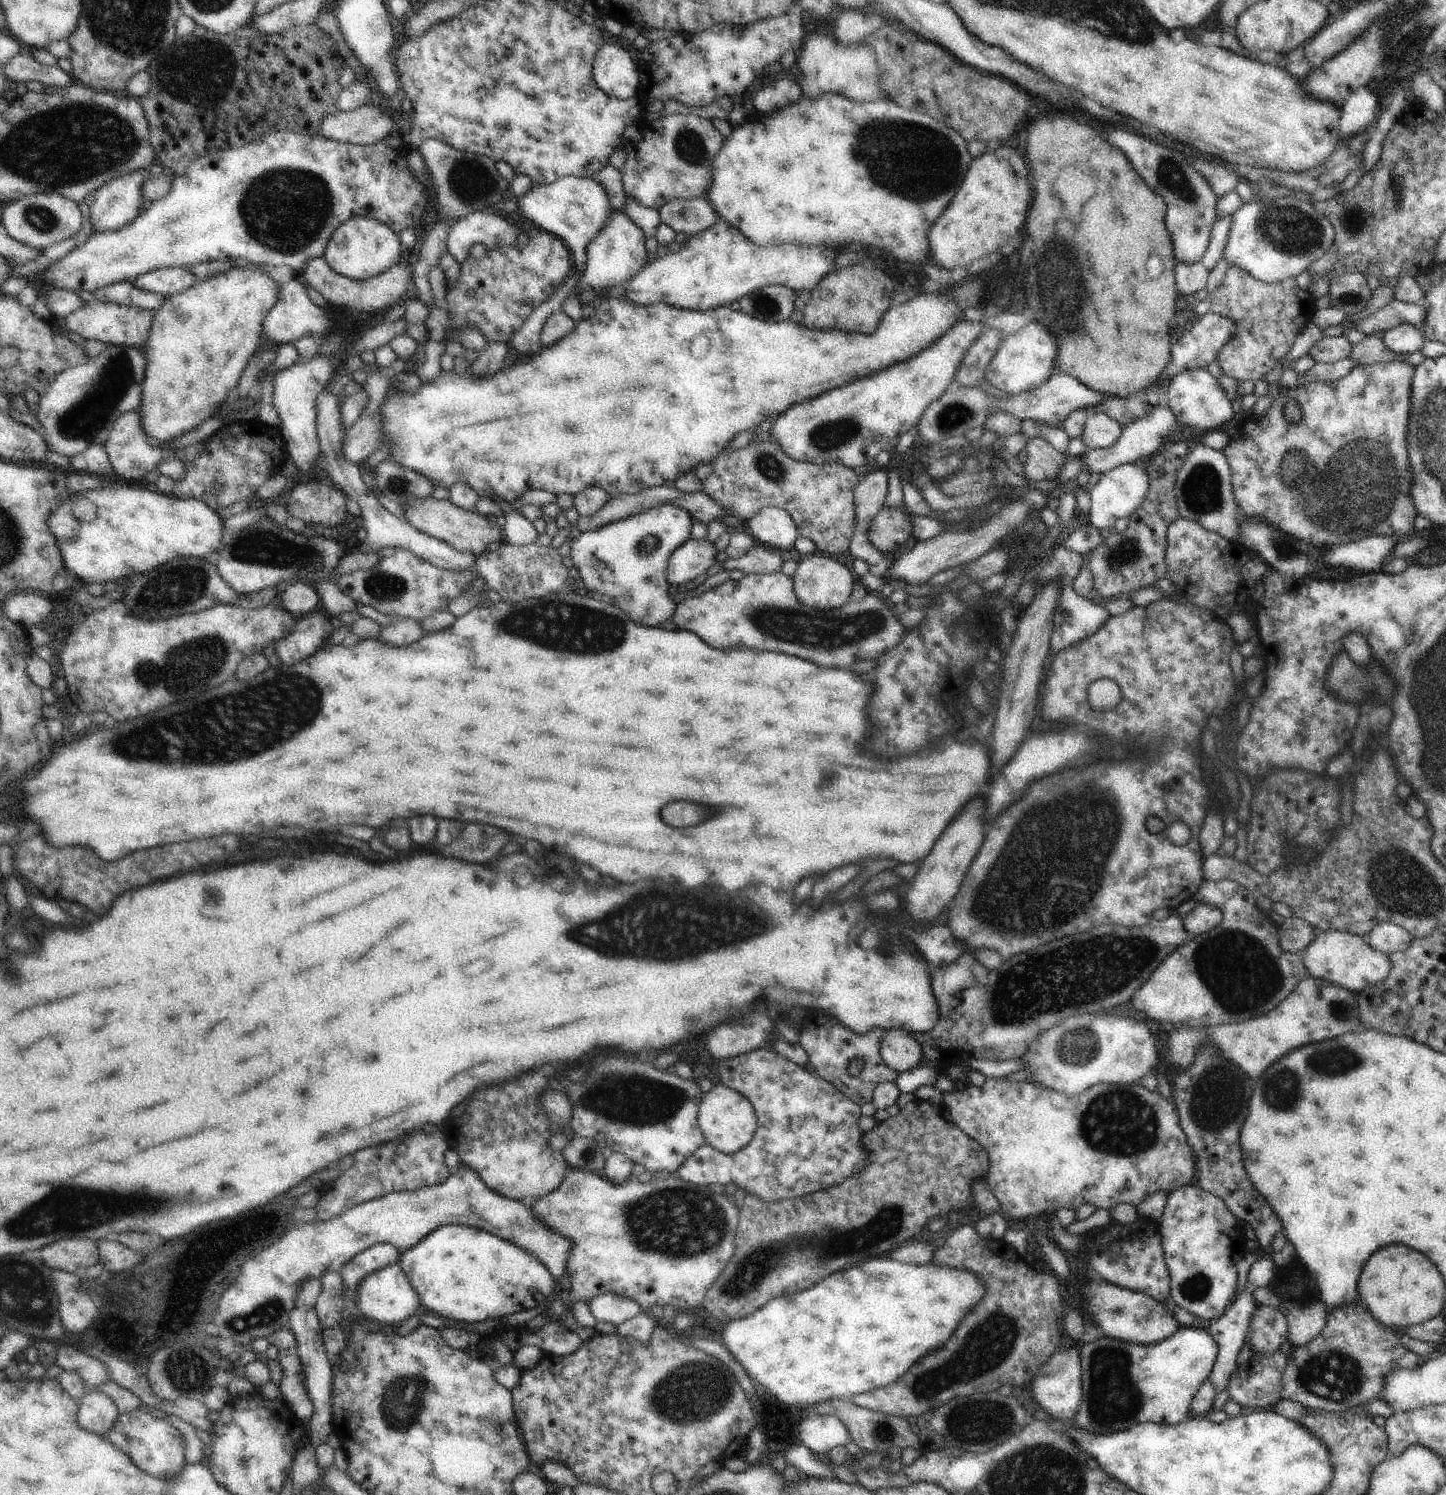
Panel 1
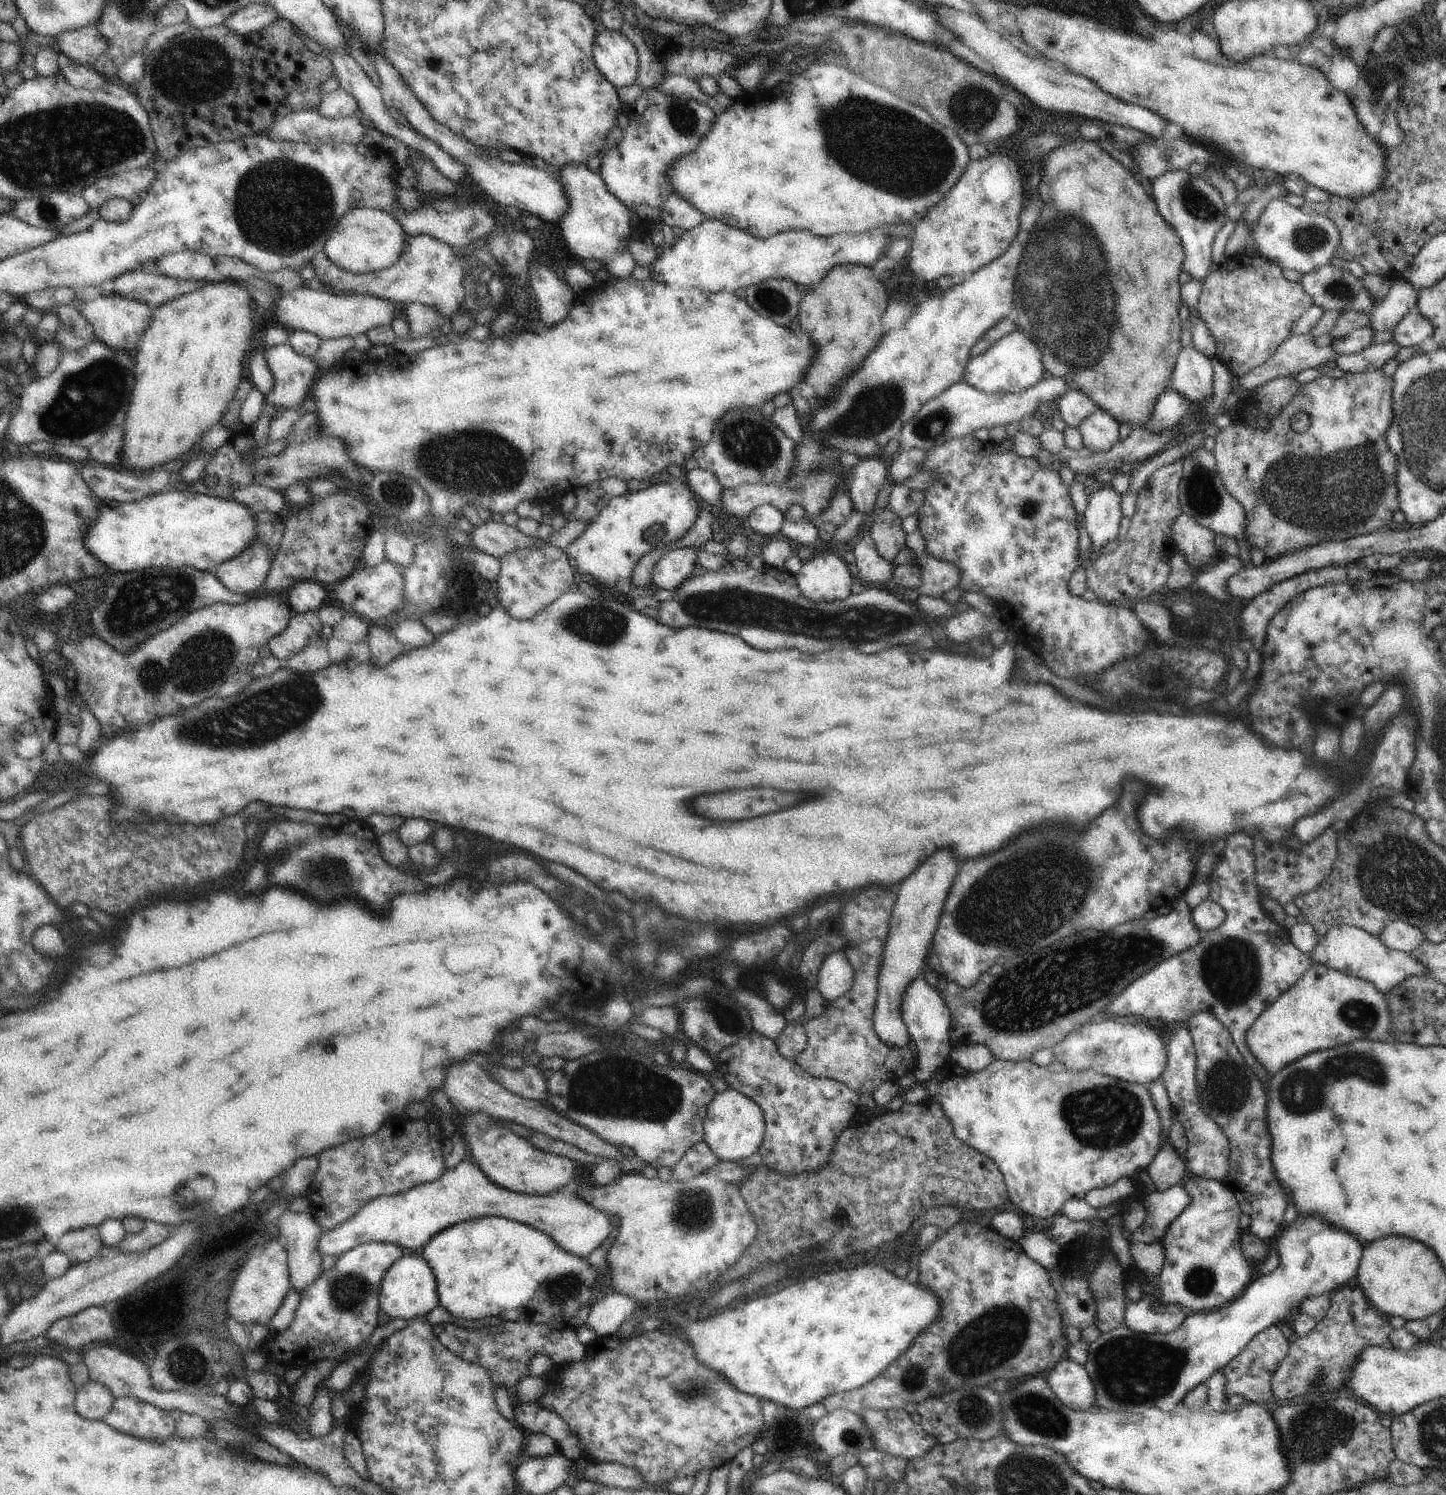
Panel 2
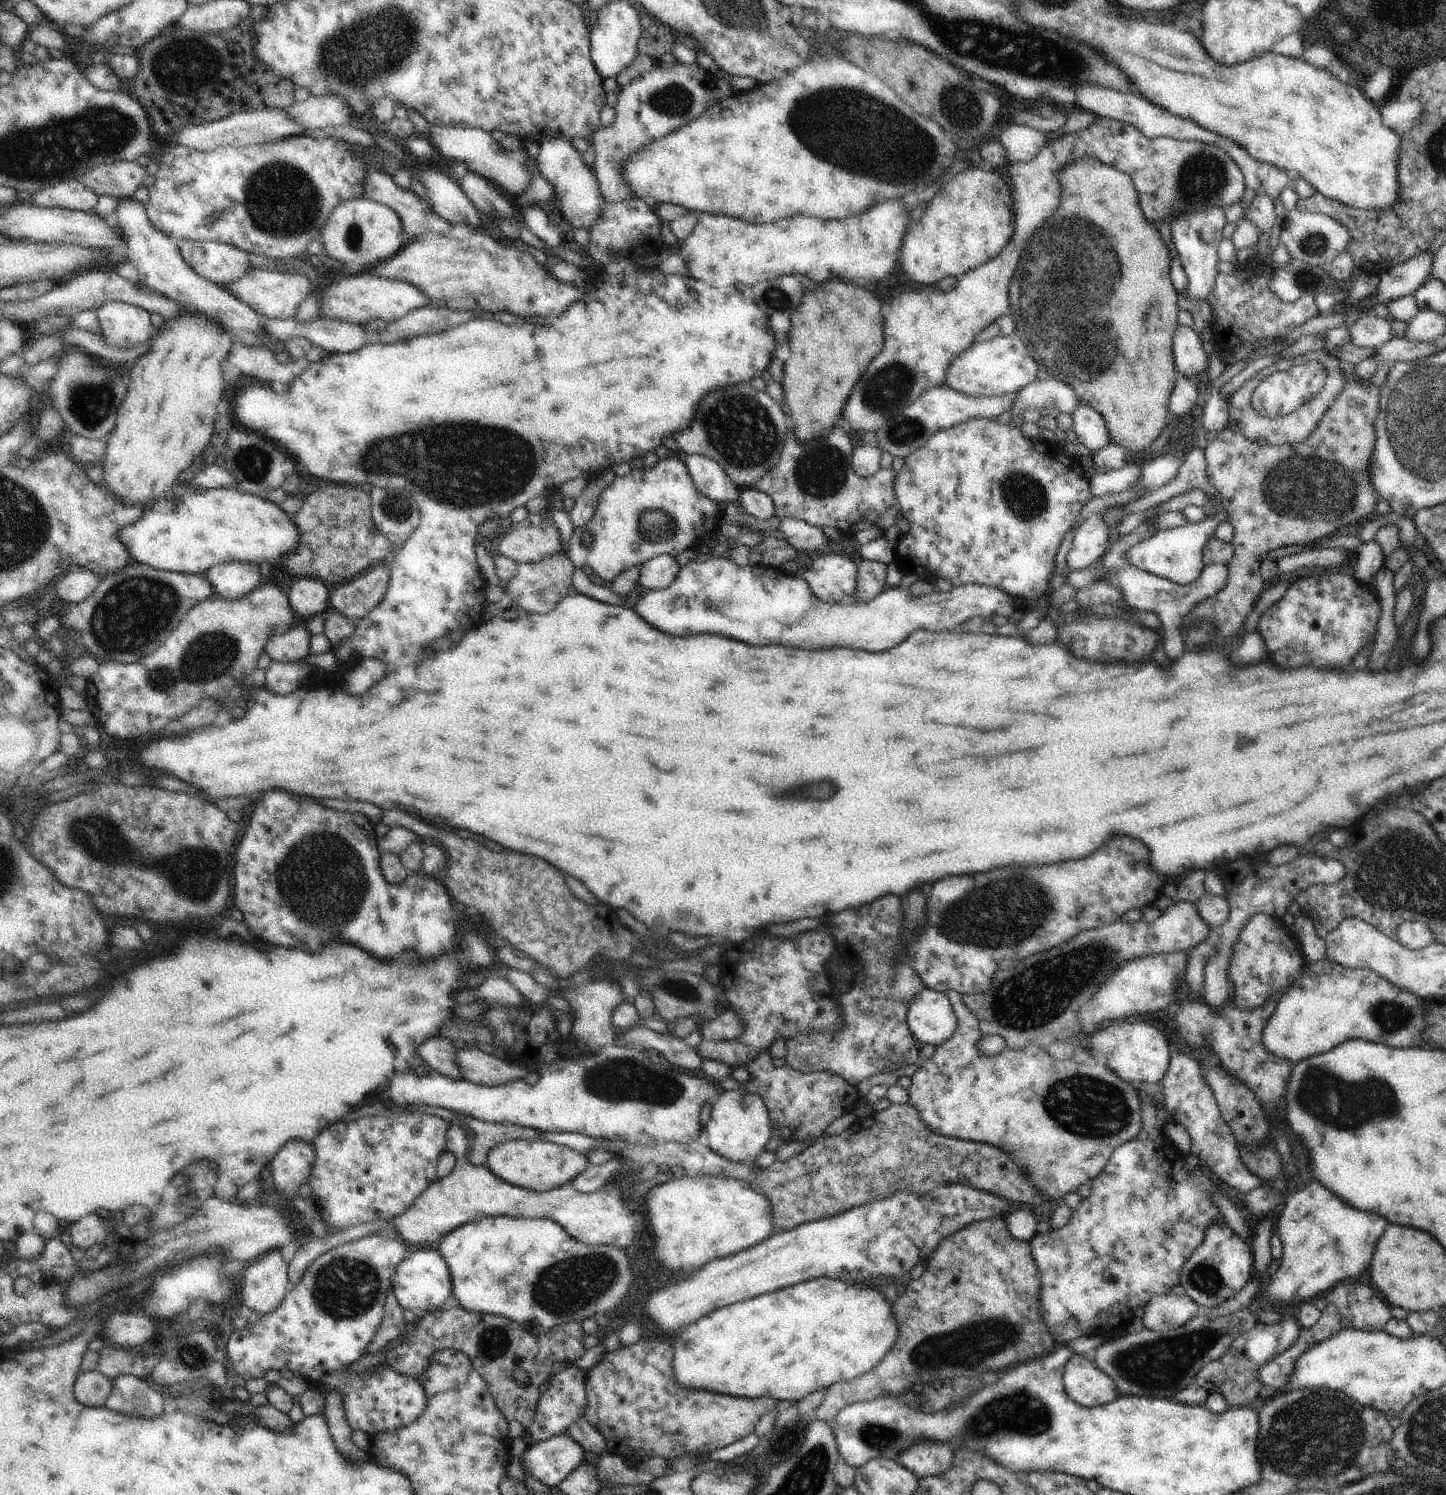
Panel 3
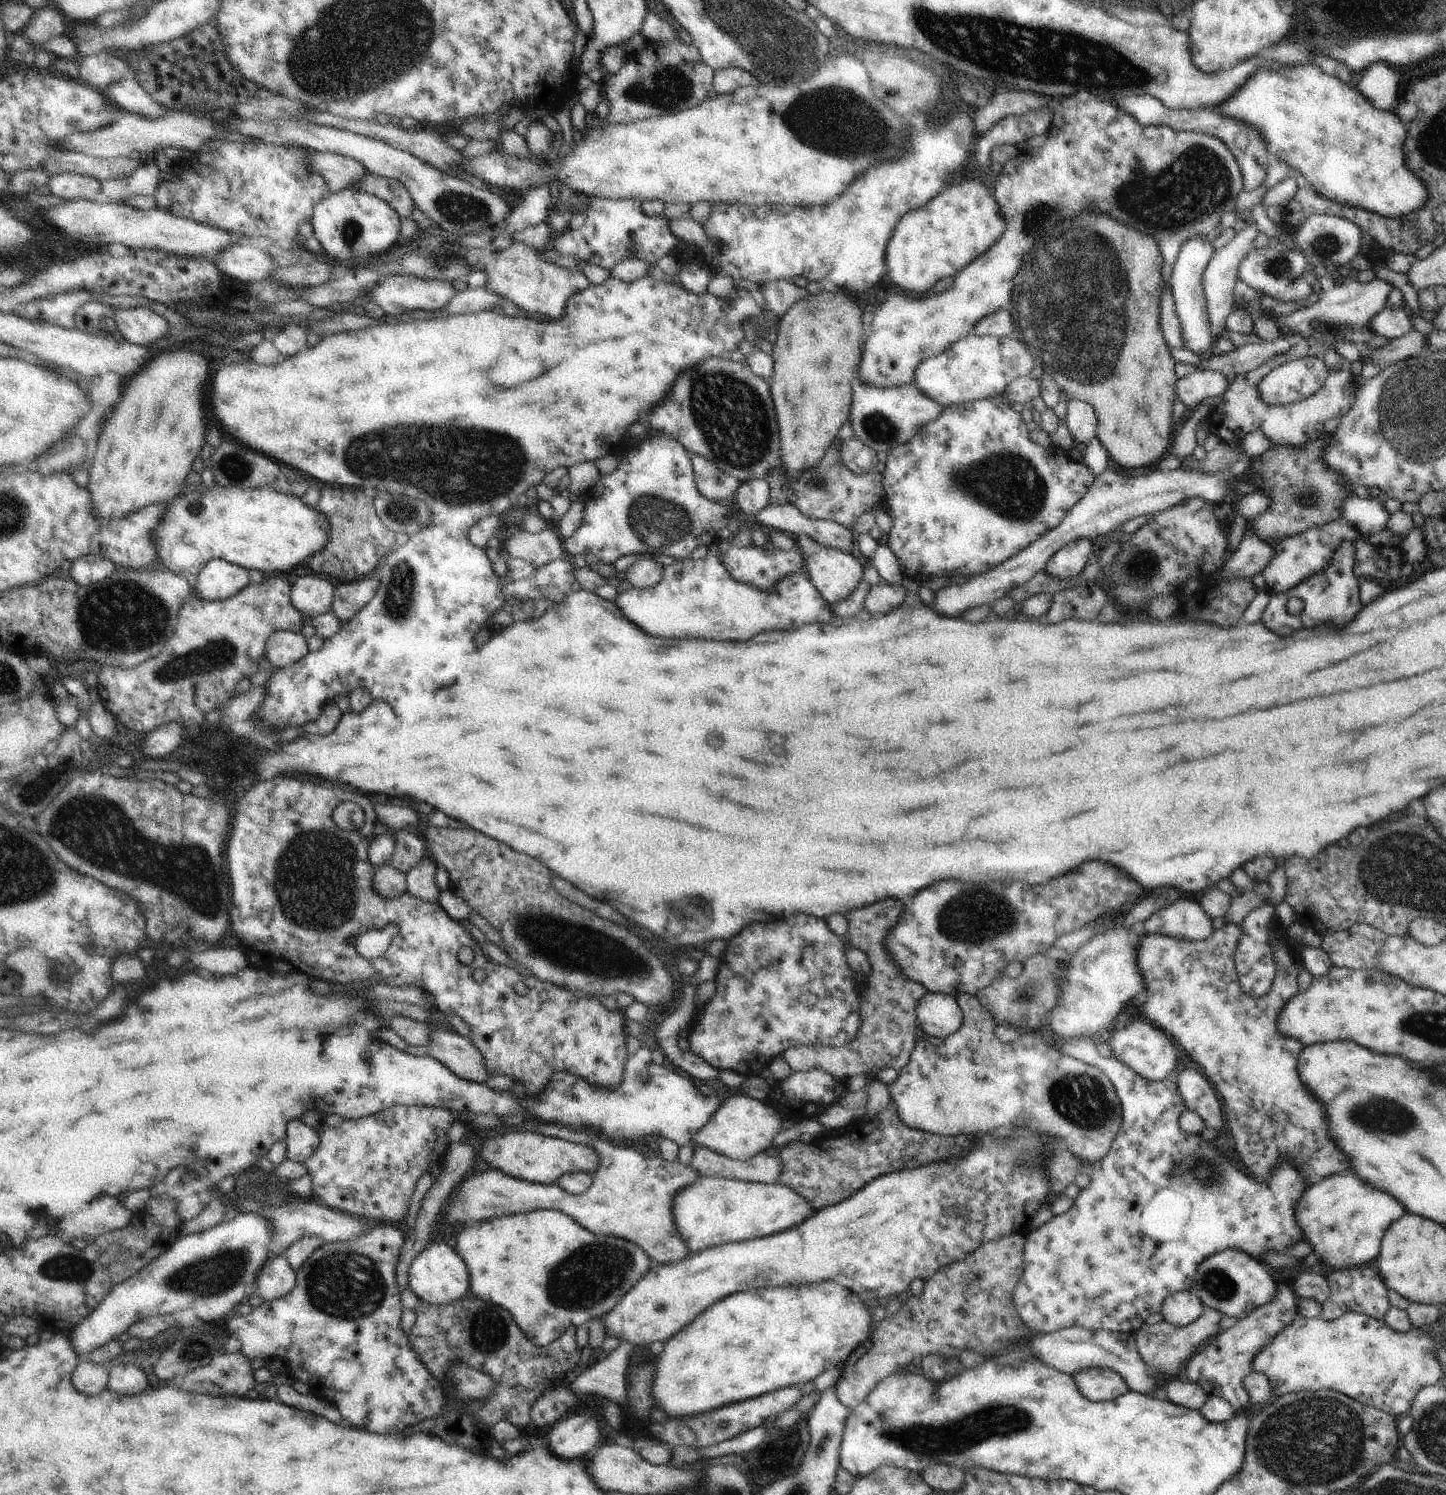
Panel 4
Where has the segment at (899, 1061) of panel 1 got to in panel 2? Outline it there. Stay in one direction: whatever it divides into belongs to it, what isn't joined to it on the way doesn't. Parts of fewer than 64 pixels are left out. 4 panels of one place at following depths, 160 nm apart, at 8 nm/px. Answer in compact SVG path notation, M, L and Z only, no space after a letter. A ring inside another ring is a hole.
M946 848L936 850L912 876L900 884L900 894L890 920L890 936L887 936L883 960L879 970L878 986L875 990L873 1028L875 1033L891 1049L913 1048L907 1026L903 1023L900 1003L903 992L916 977L922 974L923 960L928 956L938 920L954 884L954 878L962 862Z

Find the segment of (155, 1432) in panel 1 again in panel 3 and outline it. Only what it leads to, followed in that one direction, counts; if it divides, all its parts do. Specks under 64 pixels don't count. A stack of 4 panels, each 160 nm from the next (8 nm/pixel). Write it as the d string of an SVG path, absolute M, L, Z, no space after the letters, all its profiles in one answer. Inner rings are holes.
M122 1375L115 1378L106 1408L112 1412L122 1412L138 1418L154 1418L160 1416L164 1408L165 1395L152 1388L146 1380Z

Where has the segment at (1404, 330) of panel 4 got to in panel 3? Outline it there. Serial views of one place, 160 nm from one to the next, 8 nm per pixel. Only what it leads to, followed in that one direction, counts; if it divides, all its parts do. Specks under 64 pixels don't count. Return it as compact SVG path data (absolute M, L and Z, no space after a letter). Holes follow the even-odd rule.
M1366 314L1350 327L1350 343L1355 346L1376 350L1394 338L1388 318Z

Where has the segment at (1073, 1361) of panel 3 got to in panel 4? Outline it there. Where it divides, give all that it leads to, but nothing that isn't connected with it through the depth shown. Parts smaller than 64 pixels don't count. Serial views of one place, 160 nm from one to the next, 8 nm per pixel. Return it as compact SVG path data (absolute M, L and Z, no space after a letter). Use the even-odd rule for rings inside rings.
M1086 1368L1073 1376L1078 1390L1092 1402L1109 1402L1129 1392L1124 1378L1108 1368Z

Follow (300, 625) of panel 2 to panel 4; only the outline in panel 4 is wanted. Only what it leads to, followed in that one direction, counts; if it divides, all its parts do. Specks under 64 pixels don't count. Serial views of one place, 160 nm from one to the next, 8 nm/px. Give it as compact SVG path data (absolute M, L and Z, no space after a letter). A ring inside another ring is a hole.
M274 632L266 642L264 653L272 666L284 669L309 654L307 639L301 633Z

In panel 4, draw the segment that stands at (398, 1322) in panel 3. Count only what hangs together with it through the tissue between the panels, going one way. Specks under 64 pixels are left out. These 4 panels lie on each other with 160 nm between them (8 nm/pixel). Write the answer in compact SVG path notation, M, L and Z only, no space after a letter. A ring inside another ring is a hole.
M450 1143L449 1150L447 1151L444 1159L445 1165L441 1174L435 1178L435 1182L430 1186L430 1190L426 1192L422 1206L420 1206L420 1212L418 1212L418 1218L416 1218L416 1226L414 1226L414 1232L410 1232L410 1236L406 1235L405 1244L400 1250L398 1266L396 1266L396 1284L398 1284L398 1290L402 1294L406 1284L408 1284L408 1272L410 1270L411 1263L414 1258L426 1249L426 1242L430 1240L430 1232L434 1232L432 1228L438 1224L438 1214L441 1213L441 1209L445 1204L445 1201L449 1198L449 1195L456 1188L456 1184L462 1181L462 1178L472 1171L474 1164L476 1164L476 1156L478 1156L478 1150L474 1149L465 1143Z

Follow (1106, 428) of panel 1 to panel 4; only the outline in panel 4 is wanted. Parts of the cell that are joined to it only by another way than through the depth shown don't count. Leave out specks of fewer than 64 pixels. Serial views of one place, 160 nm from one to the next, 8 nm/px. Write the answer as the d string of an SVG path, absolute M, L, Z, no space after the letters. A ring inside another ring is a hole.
M1067 399L1065 423L1076 443L1089 444L1097 436L1097 416L1094 407L1078 399Z

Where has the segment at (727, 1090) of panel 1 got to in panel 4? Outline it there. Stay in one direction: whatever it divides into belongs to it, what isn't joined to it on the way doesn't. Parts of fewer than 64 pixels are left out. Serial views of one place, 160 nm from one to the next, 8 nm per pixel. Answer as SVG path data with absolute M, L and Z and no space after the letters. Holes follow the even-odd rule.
M748 1093L736 1094L721 1102L714 1115L693 1137L693 1142L727 1158L748 1161L759 1153L772 1149L773 1140L782 1131L784 1120L767 1101L754 1099Z

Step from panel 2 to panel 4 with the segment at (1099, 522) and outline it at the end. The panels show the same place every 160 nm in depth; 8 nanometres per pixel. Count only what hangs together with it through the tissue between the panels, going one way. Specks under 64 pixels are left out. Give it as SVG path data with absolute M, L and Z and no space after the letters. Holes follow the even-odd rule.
M1072 540L1064 544L1043 568L1043 571L1062 582L1079 577L1086 564L1094 561L1092 540Z

